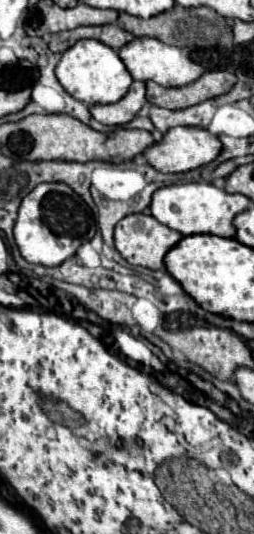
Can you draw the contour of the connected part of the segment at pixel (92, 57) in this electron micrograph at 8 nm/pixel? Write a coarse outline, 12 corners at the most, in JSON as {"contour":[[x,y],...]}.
{"contour":[[81,40],[55,74],[89,106],[119,102],[133,82],[119,54]]}

